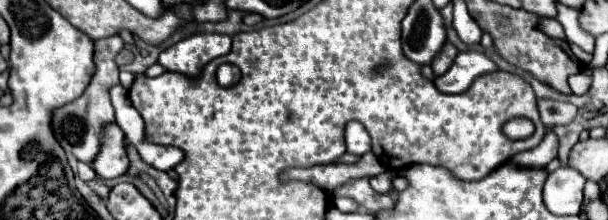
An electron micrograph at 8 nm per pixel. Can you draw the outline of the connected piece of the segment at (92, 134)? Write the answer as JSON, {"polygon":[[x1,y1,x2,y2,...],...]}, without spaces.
{"polygon":[[119,35,107,37,107,39,97,39,95,41,95,67,97,67,97,71,93,75,93,81,89,83,89,87,85,89,85,93,79,99,53,111,51,127,53,127,55,139,65,149,65,153,73,153,83,163,91,163,93,157,97,157,97,153,101,149,103,125,115,121,113,105,109,101,109,89,119,83,119,67,115,65,115,57,123,49,123,45,125,43]]}

